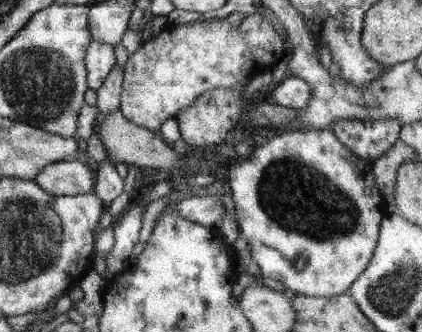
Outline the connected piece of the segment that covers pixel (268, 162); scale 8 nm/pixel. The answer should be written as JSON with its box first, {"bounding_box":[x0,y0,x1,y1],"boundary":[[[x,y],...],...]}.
{"bounding_box":[228,129,386,297],"boundary":[[[290,129],[282,131],[274,136],[268,144],[256,148],[252,160],[246,160],[242,164],[228,170],[228,182],[231,185],[232,197],[235,204],[236,220],[240,231],[240,236],[244,237],[248,243],[250,258],[254,258],[258,263],[261,273],[266,278],[279,280],[285,288],[290,288],[294,292],[310,297],[334,297],[348,292],[352,283],[364,272],[374,254],[379,240],[379,231],[382,219],[386,216],[386,205],[379,189],[375,184],[375,177],[372,171],[372,162],[364,161],[360,156],[352,154],[328,129]]]}

